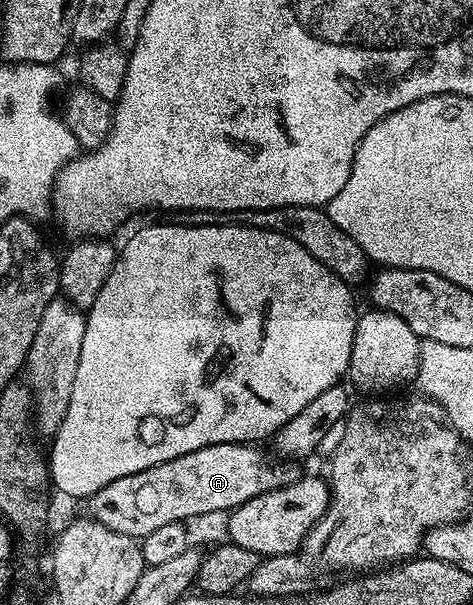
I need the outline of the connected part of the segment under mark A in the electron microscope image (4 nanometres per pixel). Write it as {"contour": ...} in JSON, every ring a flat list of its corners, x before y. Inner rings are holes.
{"contour":[[218,443,210,447,202,447,198,451,190,451,190,455,178,455,178,459,158,463,146,471,138,471,134,475,114,479,114,483,106,483,102,491,94,491,94,495,87,498,87,516,102,523,102,527,110,527,110,531,143,539,150,536,152,531,158,530,158,527,168,523,186,522,191,516,205,514,208,511,231,511,258,495,269,493,271,489,281,489,283,485,300,480,302,473,292,466,295,464,285,463,280,459,271,461,260,449,263,448,252,443,243,445]]}

